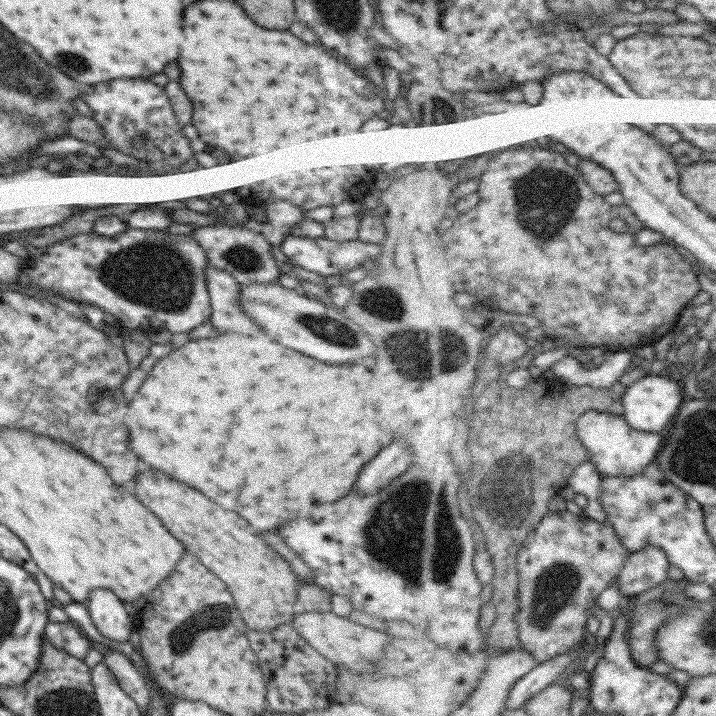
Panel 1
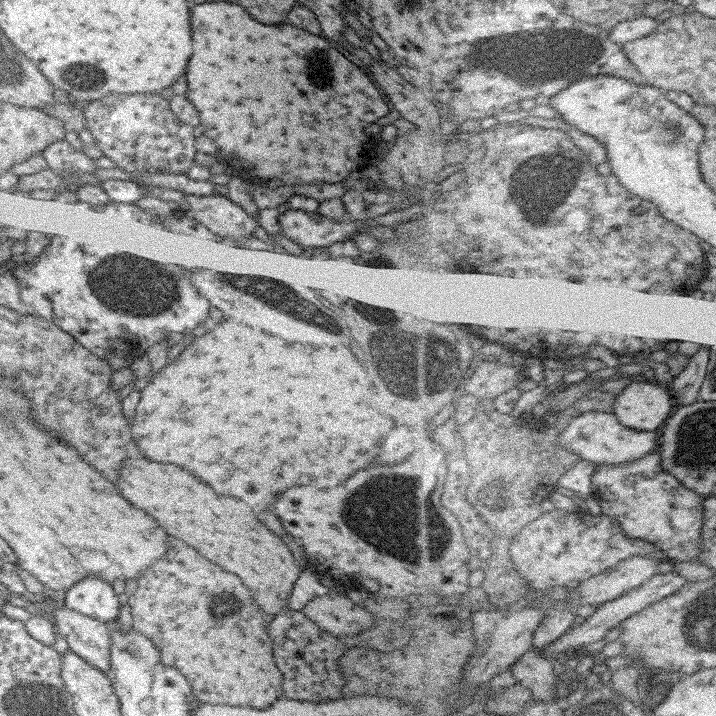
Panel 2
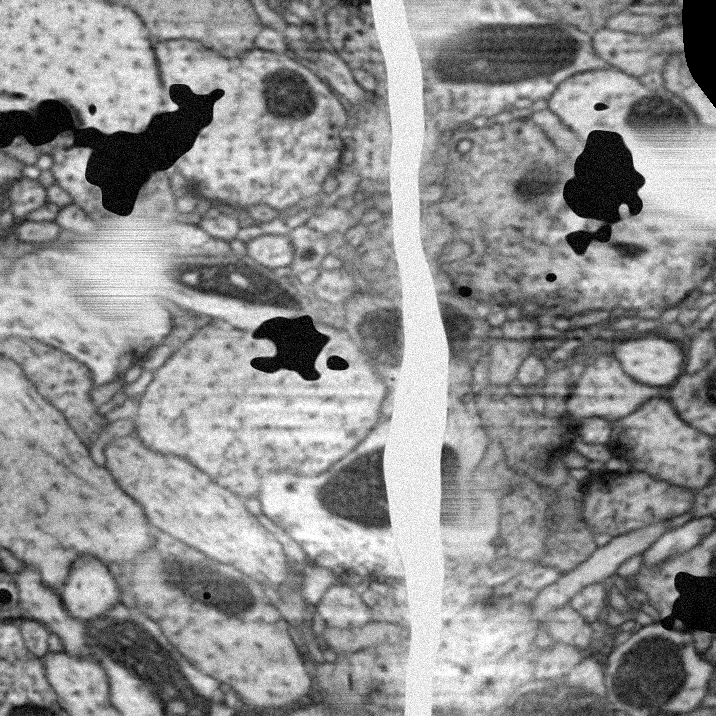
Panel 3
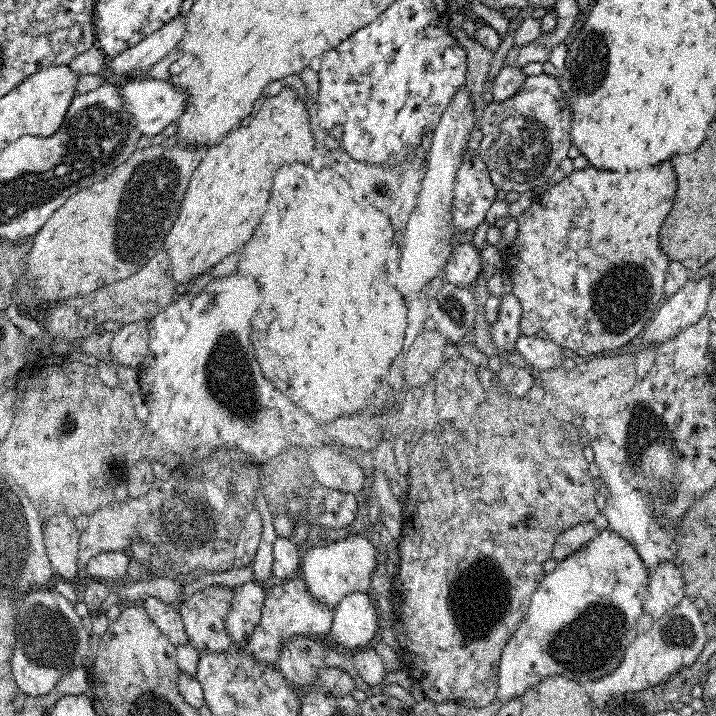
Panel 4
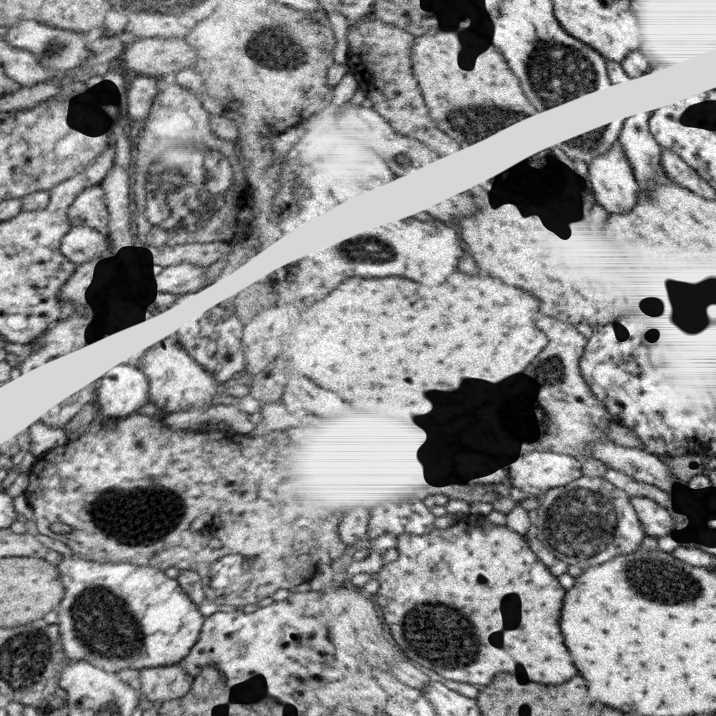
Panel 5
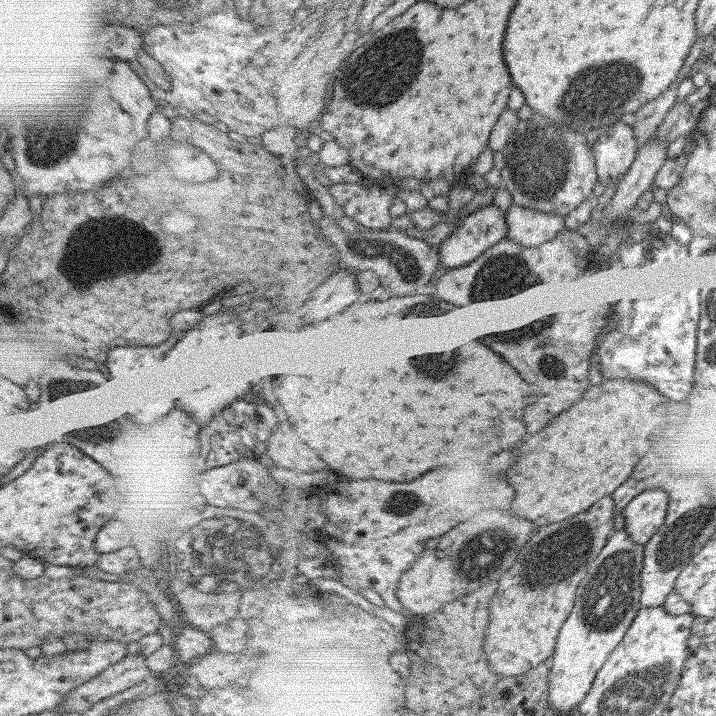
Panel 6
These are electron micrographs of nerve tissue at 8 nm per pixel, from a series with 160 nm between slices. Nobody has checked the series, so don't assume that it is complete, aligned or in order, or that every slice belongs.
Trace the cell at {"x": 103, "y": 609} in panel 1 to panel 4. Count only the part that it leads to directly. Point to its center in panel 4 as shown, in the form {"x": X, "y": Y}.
{"x": 153, "y": 103}

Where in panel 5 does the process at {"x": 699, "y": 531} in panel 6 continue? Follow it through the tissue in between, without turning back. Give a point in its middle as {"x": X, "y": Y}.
{"x": 644, "y": 153}

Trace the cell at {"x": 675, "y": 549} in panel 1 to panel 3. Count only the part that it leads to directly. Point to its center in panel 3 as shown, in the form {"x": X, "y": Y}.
{"x": 655, "y": 439}

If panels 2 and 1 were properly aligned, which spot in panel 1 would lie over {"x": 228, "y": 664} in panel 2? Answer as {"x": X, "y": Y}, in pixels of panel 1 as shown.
{"x": 216, "y": 664}

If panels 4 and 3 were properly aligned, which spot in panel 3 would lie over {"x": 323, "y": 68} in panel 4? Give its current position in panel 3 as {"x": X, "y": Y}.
{"x": 59, "y": 393}

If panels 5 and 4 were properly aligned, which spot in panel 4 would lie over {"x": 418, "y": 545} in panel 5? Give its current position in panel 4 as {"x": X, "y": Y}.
{"x": 532, "y": 314}

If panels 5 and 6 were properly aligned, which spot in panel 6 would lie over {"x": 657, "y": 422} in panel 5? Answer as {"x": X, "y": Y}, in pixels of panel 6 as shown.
{"x": 630, "y": 263}

